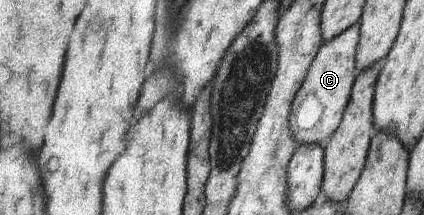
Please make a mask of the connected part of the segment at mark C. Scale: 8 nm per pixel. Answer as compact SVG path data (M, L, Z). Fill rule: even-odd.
M359 22L339 33L334 39L324 42L309 65L308 73L300 91L292 103L291 133L300 145L319 145L334 133L341 122L342 113L348 103L351 87L357 77L354 57L359 35Z

